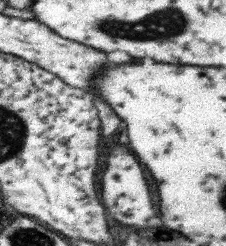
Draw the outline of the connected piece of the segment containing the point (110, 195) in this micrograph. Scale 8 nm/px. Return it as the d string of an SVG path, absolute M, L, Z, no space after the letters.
M117 146L117 148L111 148L111 150L113 152L110 151L109 156L107 156L107 166L101 180L101 198L109 210L109 214L121 224L134 226L135 228L137 226L139 228L161 226L163 220L157 216L157 210L153 206L149 182L145 178L145 172L143 172L141 164L137 162L137 158L125 146Z

